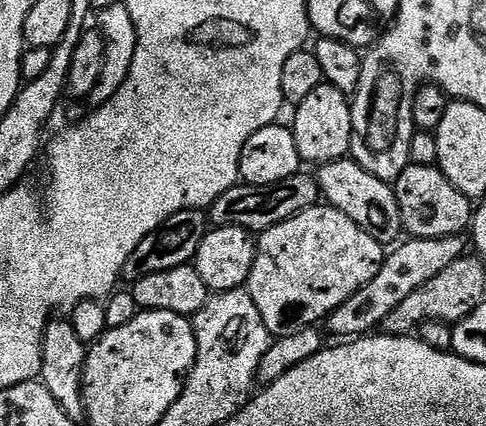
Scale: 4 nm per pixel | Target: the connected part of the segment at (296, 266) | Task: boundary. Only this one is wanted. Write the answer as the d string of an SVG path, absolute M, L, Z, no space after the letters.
M320 204L258 235L253 272L245 289L253 296L253 304L257 304L261 320L265 320L265 328L269 328L275 338L284 338L306 326L322 323L327 315L345 304L349 296L365 288L365 284L369 284L369 280L381 272L384 257L384 243L373 240L373 236L349 220L345 212Z

